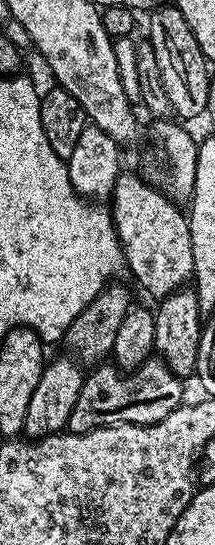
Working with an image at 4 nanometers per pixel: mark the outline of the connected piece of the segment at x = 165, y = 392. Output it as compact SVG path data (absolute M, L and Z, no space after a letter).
M148 358L140 368L124 370L104 362L98 366L92 367L83 377L81 394L77 394L77 406L73 406L73 414L69 414L69 422L66 431L85 434L98 428L108 428L114 424L156 424L161 422L173 410L177 410L180 404L184 403L183 396L184 381L169 370L163 361L158 358Z

